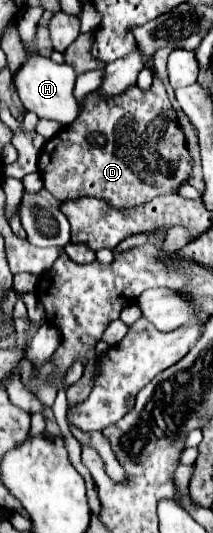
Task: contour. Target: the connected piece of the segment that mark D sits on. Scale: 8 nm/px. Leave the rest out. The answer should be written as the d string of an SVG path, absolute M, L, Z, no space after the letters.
M156 76L152 88L146 92L134 86L112 98L88 94L82 114L76 118L76 122L72 122L58 134L50 138L40 150L38 172L44 180L44 188L60 202L80 196L94 196L106 200L114 208L130 208L162 194L174 194L176 188L192 172L192 158L186 150L184 134L178 126L176 112L166 96L162 82Z

